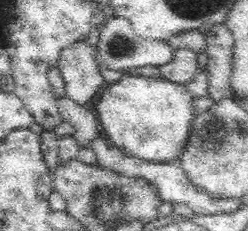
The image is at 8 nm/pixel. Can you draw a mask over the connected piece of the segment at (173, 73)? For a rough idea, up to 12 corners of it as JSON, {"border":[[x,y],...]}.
{"border":[[174,49],[172,62],[159,67],[162,78],[181,85],[199,73],[198,52]]}

